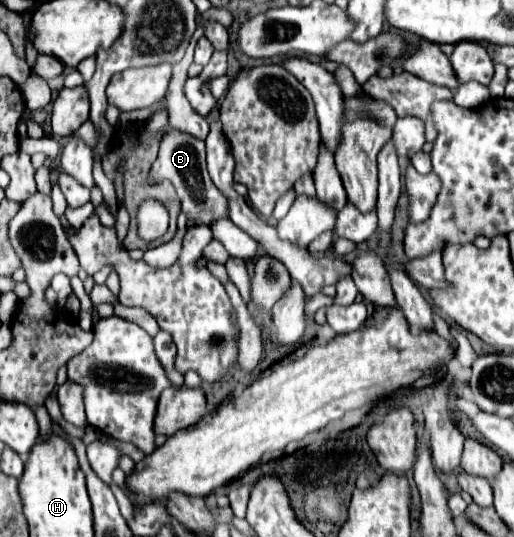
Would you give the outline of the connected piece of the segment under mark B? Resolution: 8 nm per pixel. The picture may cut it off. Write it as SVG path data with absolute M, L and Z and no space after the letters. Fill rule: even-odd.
M168 127L160 139L160 153L158 159L154 161L150 173L156 177L156 181L168 179L172 181L180 201L182 201L182 211L188 215L188 219L194 219L198 225L208 225L214 219L228 217L226 201L220 197L218 189L210 181L210 175L206 171L206 153L204 153L204 141L186 133Z

